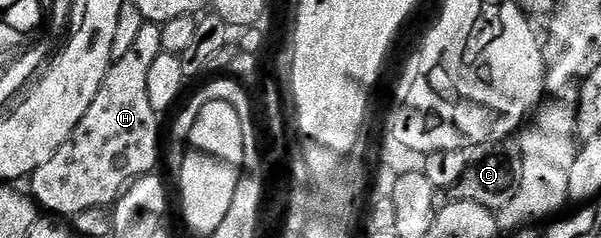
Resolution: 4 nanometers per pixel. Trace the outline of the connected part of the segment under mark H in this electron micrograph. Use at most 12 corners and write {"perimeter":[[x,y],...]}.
{"perimeter":[[155,22],[114,59],[70,140],[30,175],[41,211],[111,208],[157,169]]}

